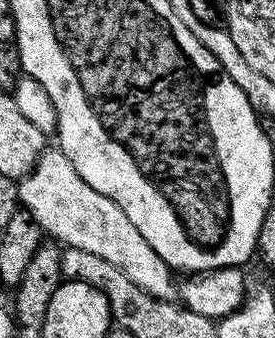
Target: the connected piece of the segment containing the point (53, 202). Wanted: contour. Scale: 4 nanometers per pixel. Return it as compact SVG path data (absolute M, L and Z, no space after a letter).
M45 151L32 171L19 181L18 187L23 211L28 212L53 241L104 258L106 262L118 266L122 274L152 297L169 301L177 299L178 286L172 280L173 269L162 262L158 254L154 254L146 238L134 230L134 222L126 218L124 211L113 200L98 194L98 190L91 188L76 173L63 152Z

